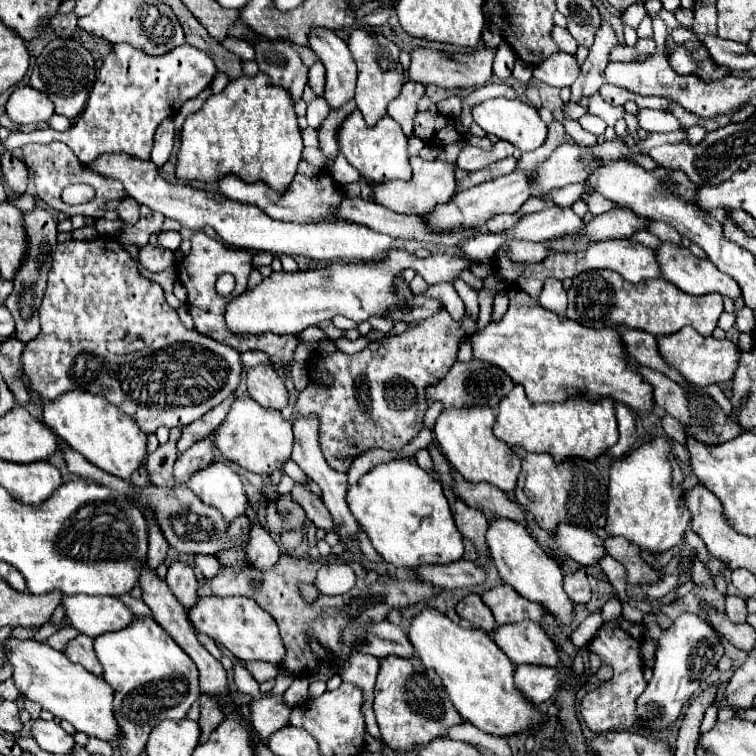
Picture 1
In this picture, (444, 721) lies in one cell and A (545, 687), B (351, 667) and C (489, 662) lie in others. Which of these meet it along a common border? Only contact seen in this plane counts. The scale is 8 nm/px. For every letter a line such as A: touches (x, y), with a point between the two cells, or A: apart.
A: apart
B: touches (373, 701)
C: touches (442, 685)

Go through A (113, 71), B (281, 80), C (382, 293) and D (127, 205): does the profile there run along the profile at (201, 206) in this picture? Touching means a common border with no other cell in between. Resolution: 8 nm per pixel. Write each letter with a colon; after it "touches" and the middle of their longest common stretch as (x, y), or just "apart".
A: touches (116, 152)
B: apart
C: touches (363, 261)
D: touches (134, 199)

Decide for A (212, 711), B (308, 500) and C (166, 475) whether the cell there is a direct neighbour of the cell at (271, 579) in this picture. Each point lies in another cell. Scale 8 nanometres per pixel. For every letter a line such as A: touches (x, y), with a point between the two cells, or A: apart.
A: apart
B: apart
C: apart

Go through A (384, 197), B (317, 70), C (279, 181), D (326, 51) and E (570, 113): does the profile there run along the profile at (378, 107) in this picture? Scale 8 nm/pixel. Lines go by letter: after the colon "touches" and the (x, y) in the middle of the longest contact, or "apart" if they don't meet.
A: apart
B: apart
C: apart
D: touches (355, 66)
E: apart

